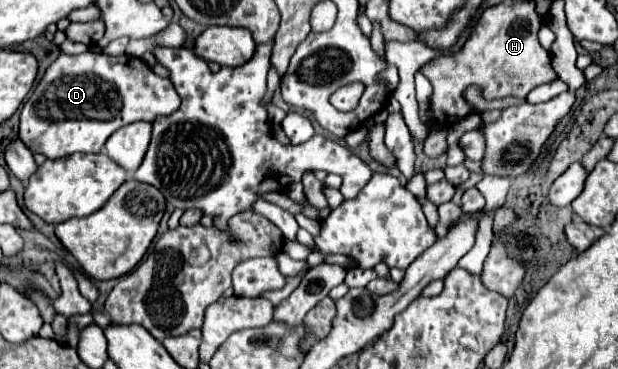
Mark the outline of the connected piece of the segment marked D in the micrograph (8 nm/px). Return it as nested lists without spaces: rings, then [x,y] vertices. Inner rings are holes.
[[[84,52],[84,54],[78,54],[78,56],[58,56],[56,62],[50,64],[50,68],[46,70],[46,74],[42,76],[42,80],[38,82],[38,86],[34,88],[34,92],[30,94],[30,98],[26,100],[26,104],[22,106],[22,112],[20,112],[20,140],[32,150],[32,152],[40,152],[48,158],[64,158],[64,156],[70,156],[70,154],[76,154],[76,152],[100,152],[104,142],[110,138],[112,132],[116,132],[118,128],[126,126],[126,124],[132,124],[132,122],[138,122],[138,120],[144,120],[144,122],[152,122],[154,118],[158,116],[170,116],[172,112],[176,112],[180,106],[180,96],[176,94],[172,82],[168,78],[160,78],[156,76],[140,58],[134,58],[134,56],[108,56],[104,52]]]

